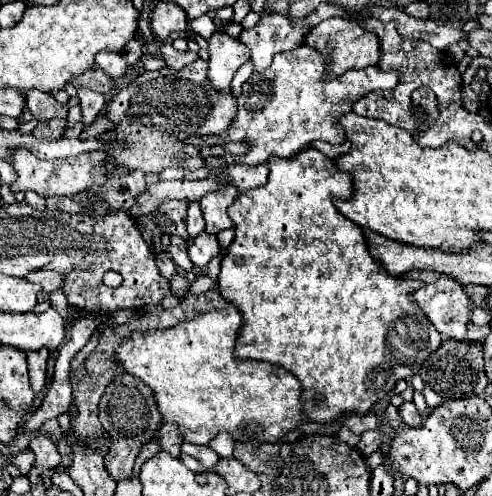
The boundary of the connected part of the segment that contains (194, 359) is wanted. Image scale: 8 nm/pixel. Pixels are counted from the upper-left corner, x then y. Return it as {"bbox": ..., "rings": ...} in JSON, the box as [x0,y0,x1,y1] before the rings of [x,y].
{"bbox":[116,305,308,445],"rings":[[[228,305],[218,311],[196,315],[194,319],[182,321],[168,329],[160,329],[154,333],[134,333],[116,349],[116,357],[128,373],[142,379],[148,387],[154,389],[162,419],[178,423],[180,433],[188,443],[208,445],[222,431],[230,433],[236,441],[280,443],[282,437],[292,429],[308,423],[300,401],[302,385],[296,375],[286,371],[284,367],[262,361],[236,359],[234,343],[242,327],[242,313],[234,305]]]}

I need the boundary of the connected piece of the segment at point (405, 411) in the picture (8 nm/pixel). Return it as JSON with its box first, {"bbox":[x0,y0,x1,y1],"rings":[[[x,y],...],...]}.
{"bbox":[398,401,422,427],"rings":[[[412,401],[410,403],[402,403],[398,407],[398,413],[400,413],[402,423],[406,427],[418,427],[422,423],[422,417],[420,417],[420,413],[418,413],[418,409],[416,409],[416,405]]]}

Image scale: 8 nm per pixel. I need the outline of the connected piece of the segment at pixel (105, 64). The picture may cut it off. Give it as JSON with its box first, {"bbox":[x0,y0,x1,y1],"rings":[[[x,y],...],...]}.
{"bbox":[96,51,128,79],"rings":[[[100,51],[96,55],[96,63],[98,63],[98,67],[102,67],[106,71],[106,75],[110,79],[120,79],[128,67],[120,53],[110,53],[110,51]]]}

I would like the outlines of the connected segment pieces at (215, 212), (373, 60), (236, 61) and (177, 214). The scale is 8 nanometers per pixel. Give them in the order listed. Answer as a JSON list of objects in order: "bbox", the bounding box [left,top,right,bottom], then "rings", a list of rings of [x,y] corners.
[{"bbox":[200,167,238,233],"rings":[[[226,167],[210,169],[210,177],[216,177],[220,181],[220,189],[210,191],[200,199],[200,207],[204,213],[208,233],[218,233],[218,231],[234,225],[234,221],[228,217],[226,209],[234,203],[234,199],[238,195],[238,187],[234,187],[232,181],[228,177],[224,177],[224,171],[226,171]]]},{"bbox":[304,17,380,75],"rings":[[[332,17],[322,21],[320,25],[316,25],[310,35],[304,39],[306,45],[314,47],[316,51],[328,51],[330,53],[330,61],[332,65],[326,69],[330,75],[340,75],[348,69],[364,69],[370,65],[378,65],[380,61],[380,39],[376,39],[374,33],[370,33],[368,29],[364,29],[360,23],[356,21],[348,21],[342,17]]]},{"bbox":[208,31,250,89],"rings":[[[214,31],[208,39],[208,53],[208,77],[218,89],[228,89],[238,67],[250,59],[248,47],[222,31]]]},{"bbox":[158,201,190,221],"rings":[[[166,201],[164,205],[158,207],[158,213],[168,215],[168,221],[184,221],[188,203],[190,201]]]}]

